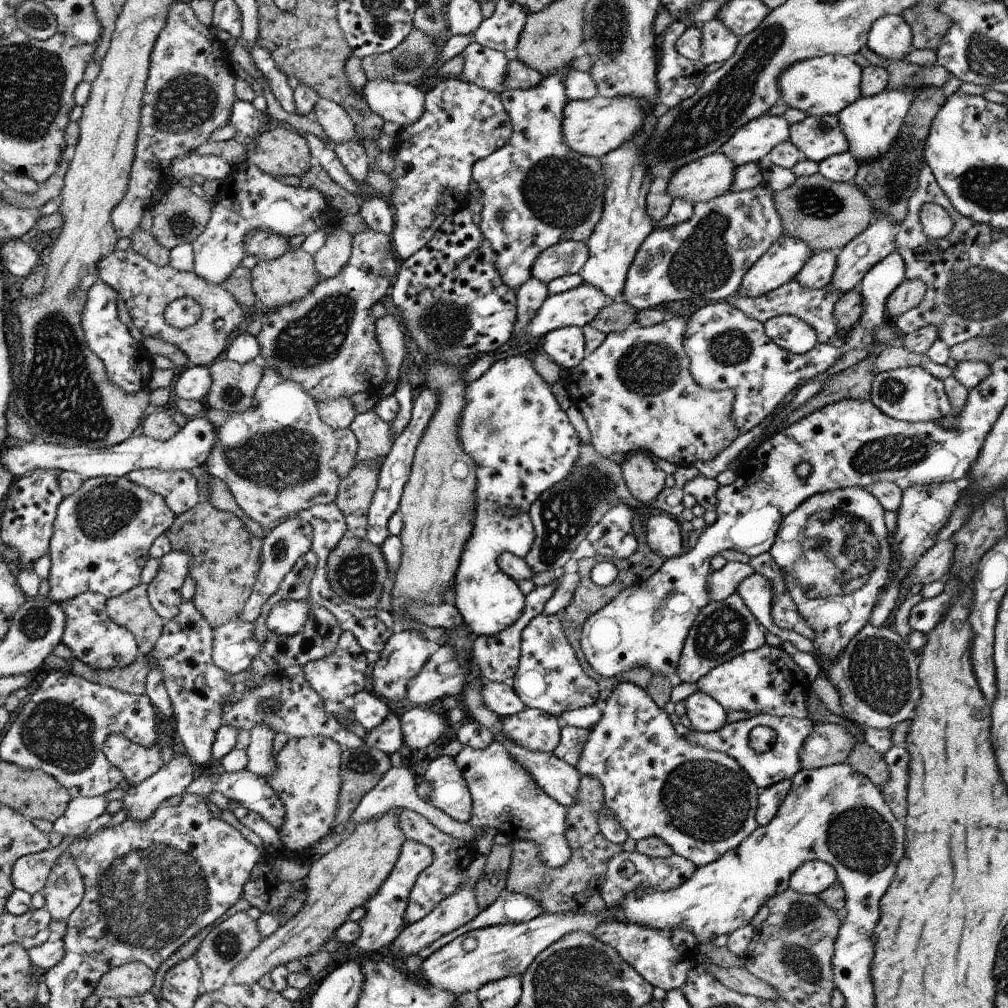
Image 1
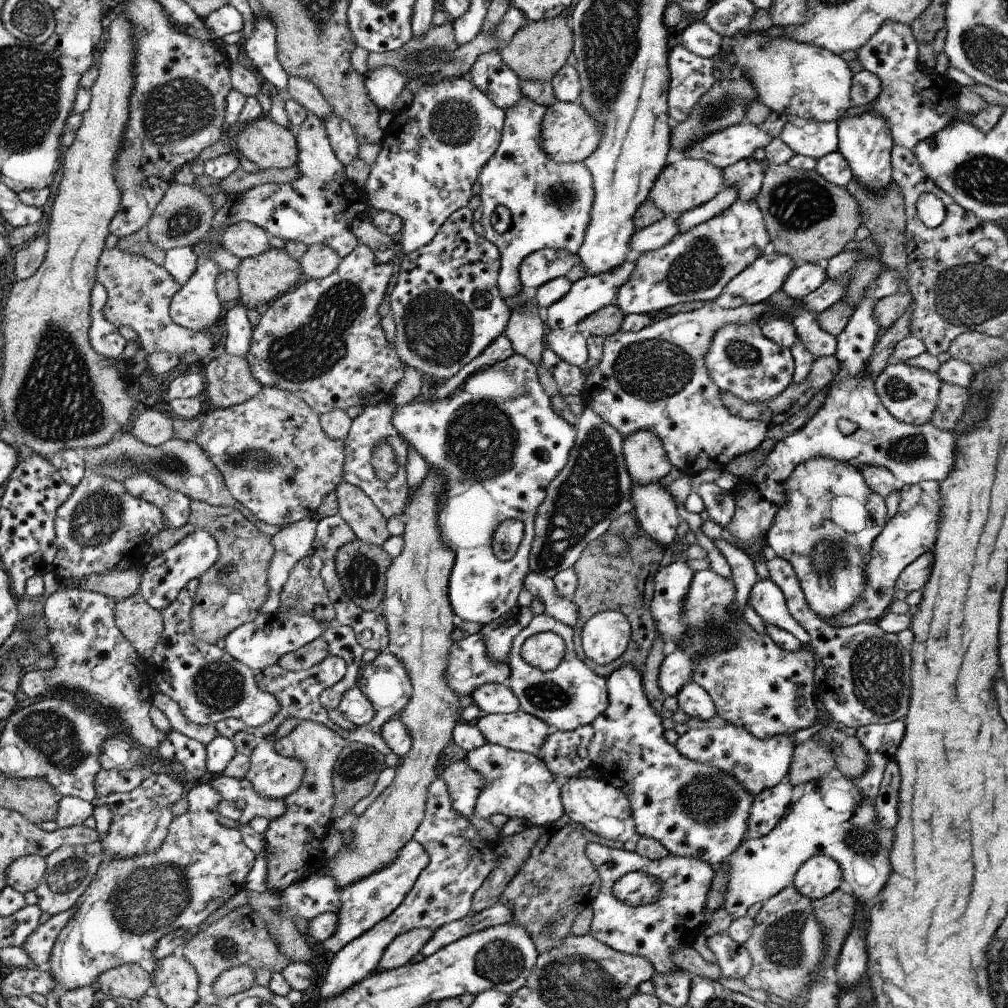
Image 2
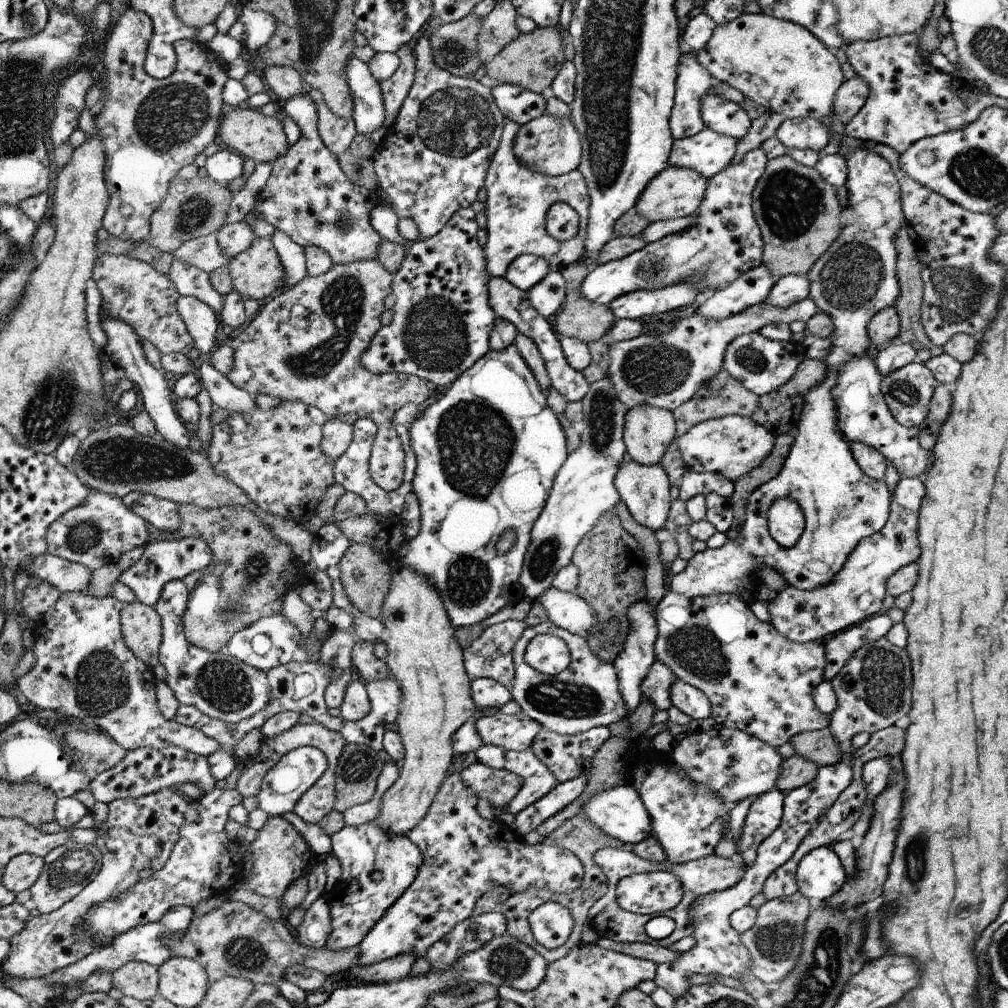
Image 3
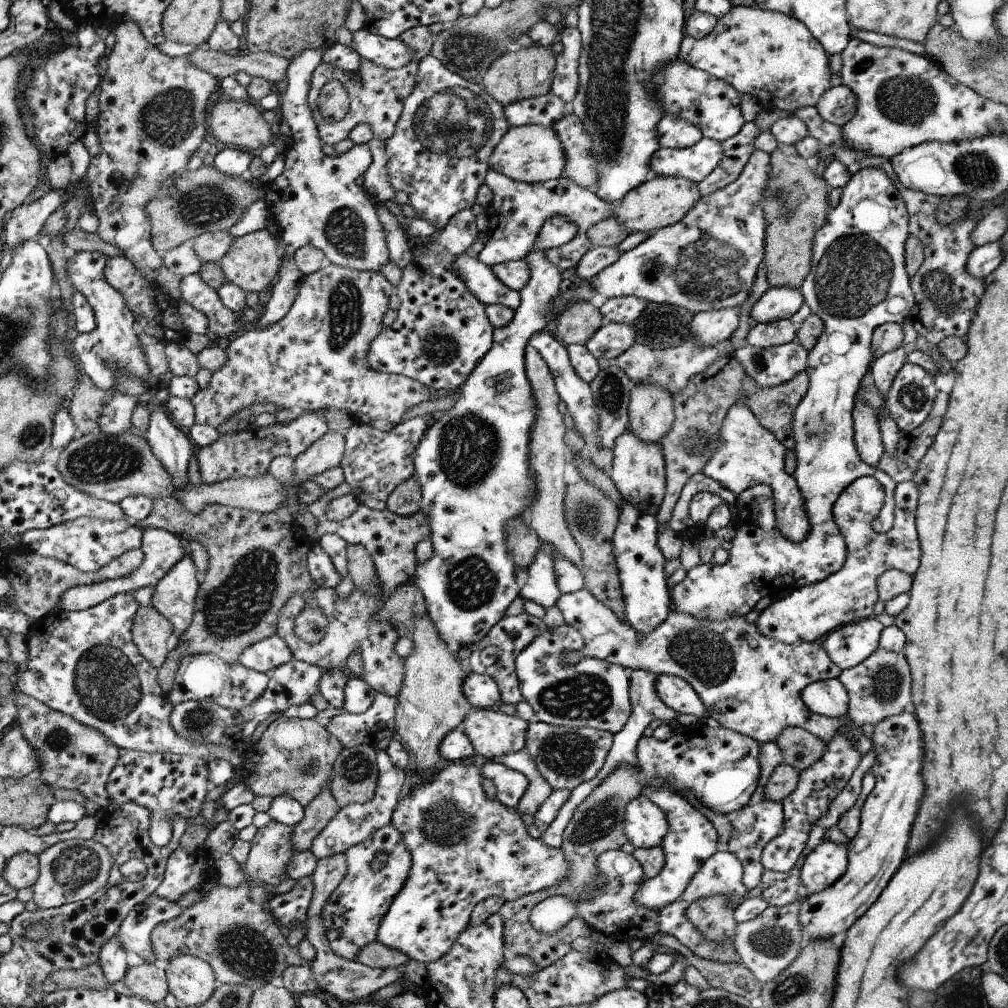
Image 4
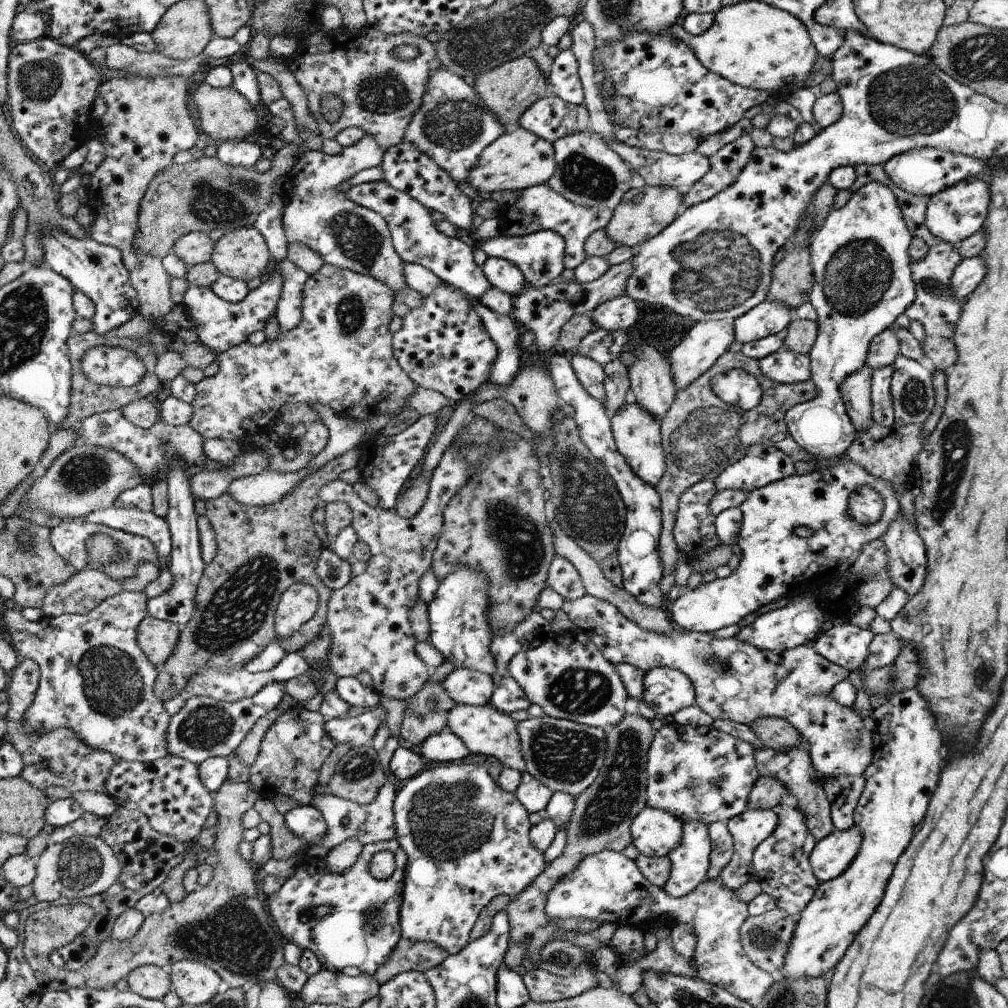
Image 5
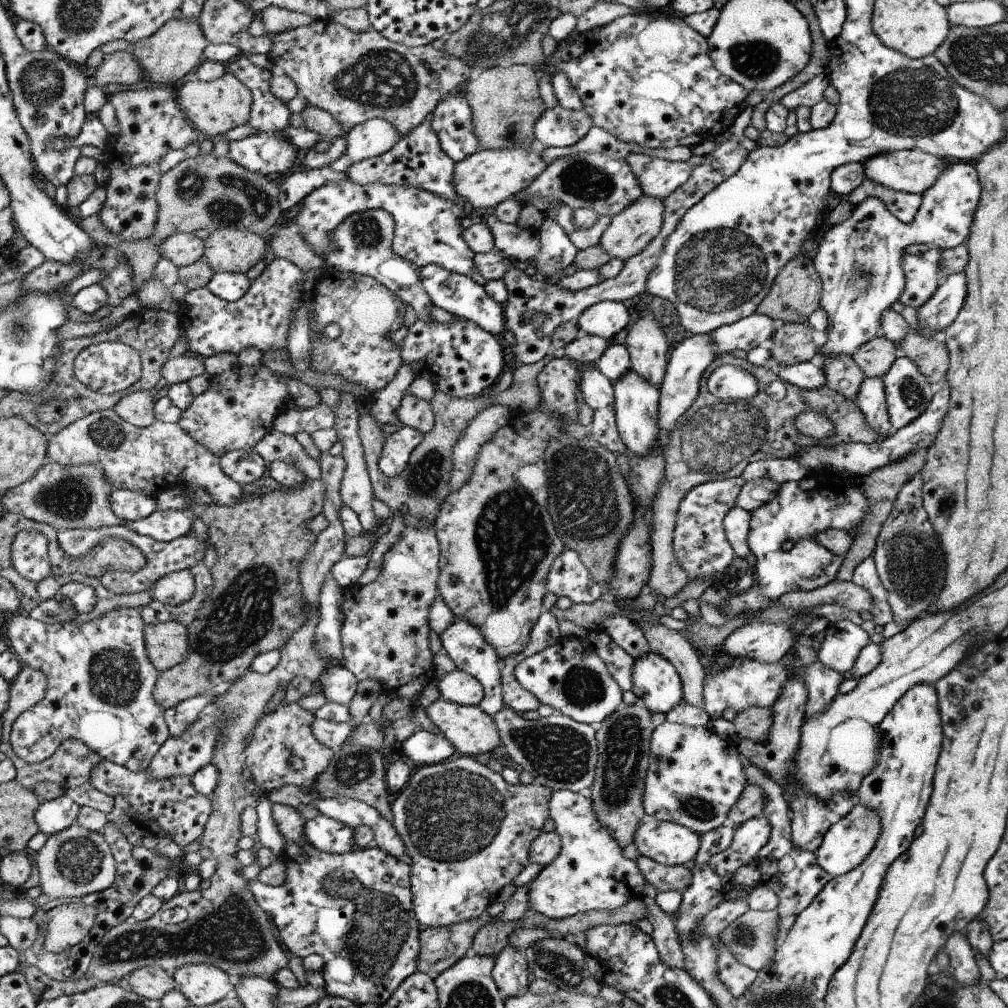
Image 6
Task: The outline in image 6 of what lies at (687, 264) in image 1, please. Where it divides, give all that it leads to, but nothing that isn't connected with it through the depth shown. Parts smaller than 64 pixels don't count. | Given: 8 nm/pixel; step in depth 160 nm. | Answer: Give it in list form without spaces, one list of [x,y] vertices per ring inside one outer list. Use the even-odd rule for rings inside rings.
[[[605,300],[585,308],[576,323],[583,334],[612,339],[628,326],[633,316],[622,301]]]

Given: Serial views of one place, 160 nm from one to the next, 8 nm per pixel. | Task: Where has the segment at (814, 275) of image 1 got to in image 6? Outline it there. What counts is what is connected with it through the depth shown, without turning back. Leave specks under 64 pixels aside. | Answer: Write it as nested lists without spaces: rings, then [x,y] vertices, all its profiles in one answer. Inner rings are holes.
[[[756,312],[731,325],[722,325],[709,333],[716,356],[727,355],[734,350],[752,350],[764,340],[772,338],[774,319]]]

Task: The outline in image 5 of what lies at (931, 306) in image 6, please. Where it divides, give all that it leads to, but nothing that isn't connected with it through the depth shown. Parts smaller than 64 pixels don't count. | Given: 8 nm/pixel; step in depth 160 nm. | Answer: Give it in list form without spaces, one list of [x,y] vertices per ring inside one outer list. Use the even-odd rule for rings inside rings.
[[[979,256],[963,259],[952,273],[950,292],[958,301],[963,302],[976,288],[976,284],[980,284],[982,278],[984,278],[984,261]]]

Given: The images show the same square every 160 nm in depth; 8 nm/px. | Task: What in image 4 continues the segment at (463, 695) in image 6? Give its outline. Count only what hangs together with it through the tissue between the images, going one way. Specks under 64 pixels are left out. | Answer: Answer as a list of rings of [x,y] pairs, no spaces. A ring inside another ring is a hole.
[[[472,671],[463,682],[464,696],[476,709],[492,709],[501,702],[501,692],[496,681],[488,675]]]

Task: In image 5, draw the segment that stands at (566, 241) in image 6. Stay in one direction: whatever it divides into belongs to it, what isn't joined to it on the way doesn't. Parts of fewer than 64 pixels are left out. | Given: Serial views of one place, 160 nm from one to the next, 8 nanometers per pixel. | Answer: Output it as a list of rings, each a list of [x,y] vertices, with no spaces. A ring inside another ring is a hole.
[[[540,229],[521,237],[500,236],[488,239],[485,240],[482,247],[488,253],[496,253],[505,259],[509,259],[522,271],[528,284],[537,289],[559,280],[565,269],[565,240],[563,236],[560,236],[560,233],[550,229]]]

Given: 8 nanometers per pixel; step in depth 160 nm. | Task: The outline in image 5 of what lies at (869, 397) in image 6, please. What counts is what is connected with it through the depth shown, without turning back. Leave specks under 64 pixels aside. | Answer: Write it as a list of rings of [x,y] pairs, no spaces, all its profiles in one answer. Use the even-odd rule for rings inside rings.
[[[893,367],[875,370],[871,378],[871,417],[874,423],[885,427],[892,427],[895,424],[893,404],[891,401],[891,378]]]

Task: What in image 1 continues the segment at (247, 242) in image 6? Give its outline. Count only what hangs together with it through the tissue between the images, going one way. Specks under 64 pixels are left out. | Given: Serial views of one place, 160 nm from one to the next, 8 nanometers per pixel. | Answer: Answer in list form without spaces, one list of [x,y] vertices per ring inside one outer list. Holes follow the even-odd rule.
[[[303,249],[288,250],[284,256],[270,261],[260,261],[250,269],[252,274],[252,290],[256,299],[260,300],[264,307],[280,308],[298,300],[304,300],[312,290],[318,286],[318,268],[315,266],[315,257]]]

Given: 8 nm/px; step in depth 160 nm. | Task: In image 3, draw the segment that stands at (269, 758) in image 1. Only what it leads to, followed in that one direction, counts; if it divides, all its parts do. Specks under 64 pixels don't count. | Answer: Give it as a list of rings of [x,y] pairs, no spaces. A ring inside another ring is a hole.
[[[306,745],[290,751],[264,776],[261,792],[257,796],[259,808],[270,817],[282,817],[286,813],[292,813],[298,799],[326,772],[326,769],[327,756],[319,748]]]

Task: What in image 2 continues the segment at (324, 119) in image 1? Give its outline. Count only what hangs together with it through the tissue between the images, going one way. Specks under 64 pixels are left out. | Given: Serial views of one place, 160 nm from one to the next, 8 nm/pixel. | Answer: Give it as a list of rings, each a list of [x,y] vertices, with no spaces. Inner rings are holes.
[[[289,76],[288,86],[283,95],[285,99],[296,100],[308,113],[315,114],[321,120],[333,114],[332,107],[318,87],[305,78]]]

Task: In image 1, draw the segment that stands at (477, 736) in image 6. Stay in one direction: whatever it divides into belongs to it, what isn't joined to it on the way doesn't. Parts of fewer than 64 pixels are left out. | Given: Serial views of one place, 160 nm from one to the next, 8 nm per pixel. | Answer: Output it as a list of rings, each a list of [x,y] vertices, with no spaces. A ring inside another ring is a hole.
[[[525,708],[520,714],[500,717],[502,734],[528,750],[553,753],[560,744],[563,723],[546,712]]]

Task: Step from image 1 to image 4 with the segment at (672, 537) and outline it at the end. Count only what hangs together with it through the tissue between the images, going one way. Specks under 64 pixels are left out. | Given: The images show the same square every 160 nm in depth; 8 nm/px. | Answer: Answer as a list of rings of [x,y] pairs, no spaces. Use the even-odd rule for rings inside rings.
[[[624,431],[615,440],[613,449],[612,469],[608,474],[613,480],[618,492],[626,501],[635,504],[643,513],[657,514],[662,504],[665,488],[665,458],[662,446],[652,441],[642,440],[632,431]]]

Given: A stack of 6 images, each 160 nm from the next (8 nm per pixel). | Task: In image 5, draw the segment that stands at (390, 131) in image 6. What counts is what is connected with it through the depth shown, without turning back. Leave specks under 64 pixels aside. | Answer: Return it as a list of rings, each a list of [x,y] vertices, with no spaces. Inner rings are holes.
[[[366,132],[356,144],[343,148],[341,152],[335,155],[324,154],[321,150],[304,151],[299,154],[294,168],[284,176],[284,181],[288,181],[293,187],[282,192],[282,198],[284,198],[287,206],[283,214],[283,225],[286,229],[288,242],[307,244],[323,257],[325,263],[344,270],[373,276],[376,280],[383,281],[396,293],[400,293],[408,287],[405,277],[405,262],[394,248],[386,219],[375,210],[352,202],[345,195],[345,189],[336,191],[335,188],[340,184],[345,185],[349,178],[361,170],[378,166],[383,161],[384,153],[385,150],[375,139],[375,136]]]

